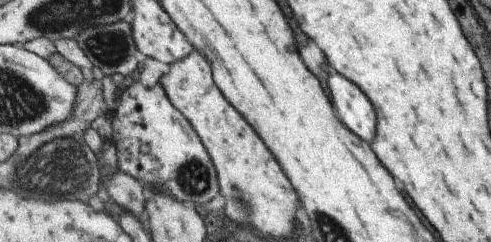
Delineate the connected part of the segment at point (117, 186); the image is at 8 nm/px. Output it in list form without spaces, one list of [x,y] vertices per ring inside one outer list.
[[[119,170],[115,175],[107,177],[105,187],[113,200],[127,209],[127,212],[131,212],[137,217],[141,217],[141,213],[145,213],[147,205],[147,200],[143,195],[145,185],[140,179]]]

